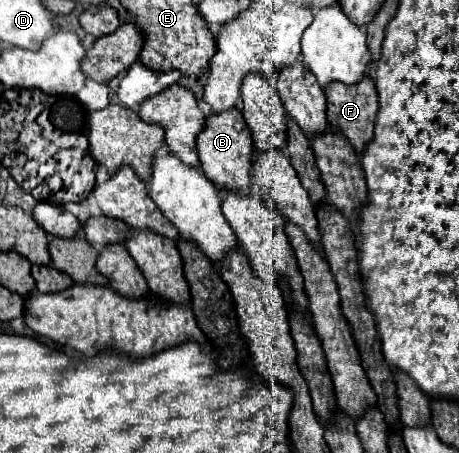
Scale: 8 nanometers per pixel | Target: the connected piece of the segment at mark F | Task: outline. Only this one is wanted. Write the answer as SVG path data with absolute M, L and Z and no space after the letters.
M363 76L363 80L359 84L331 84L331 88L325 88L325 96L327 96L327 120L331 124L331 128L337 132L343 132L349 142L353 144L353 148L357 150L357 154L363 152L365 144L371 140L373 136L373 124L375 124L375 116L377 116L377 90L373 84L371 76Z

